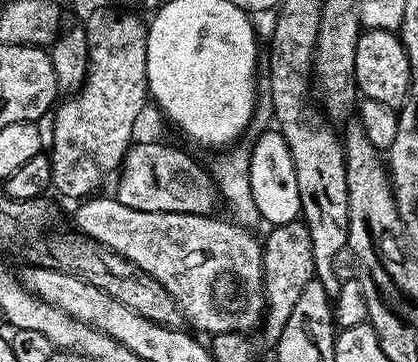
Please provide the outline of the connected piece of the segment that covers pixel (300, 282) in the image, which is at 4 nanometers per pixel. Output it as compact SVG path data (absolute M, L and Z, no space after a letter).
M302 219L284 224L274 225L270 229L263 246L263 295L265 313L261 333L264 340L271 346L278 345L281 334L284 333L285 323L289 315L301 299L305 286L315 279L315 262L313 260L313 238Z

